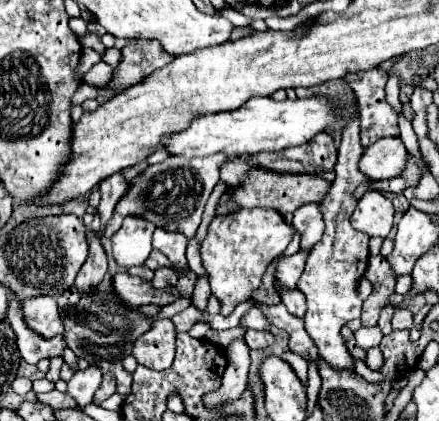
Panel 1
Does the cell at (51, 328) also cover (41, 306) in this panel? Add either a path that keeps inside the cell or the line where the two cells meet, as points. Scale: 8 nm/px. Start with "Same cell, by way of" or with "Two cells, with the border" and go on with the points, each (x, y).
Same cell, by way of (42, 319)

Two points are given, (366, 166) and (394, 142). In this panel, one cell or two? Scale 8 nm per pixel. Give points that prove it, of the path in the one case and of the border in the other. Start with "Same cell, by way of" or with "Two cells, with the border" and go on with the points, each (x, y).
Same cell, by way of (380, 153)

